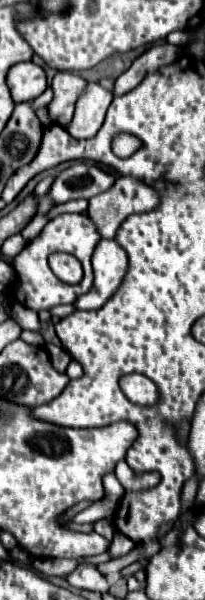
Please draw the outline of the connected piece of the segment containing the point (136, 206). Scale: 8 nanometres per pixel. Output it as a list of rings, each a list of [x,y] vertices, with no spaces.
[[[118,176],[114,186],[104,194],[90,198],[88,218],[102,238],[114,238],[116,228],[130,216],[150,212],[160,204],[160,194],[136,178]]]

